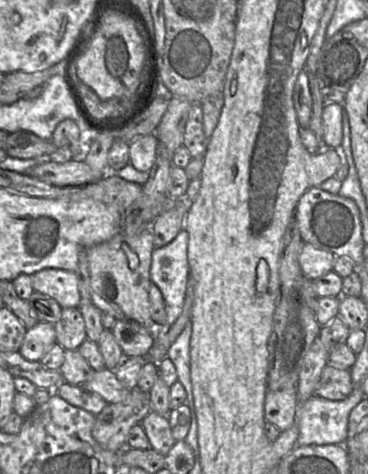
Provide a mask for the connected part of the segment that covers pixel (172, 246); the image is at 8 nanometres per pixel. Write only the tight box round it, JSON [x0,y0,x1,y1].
[150,228,189,336]

